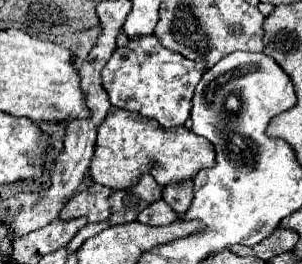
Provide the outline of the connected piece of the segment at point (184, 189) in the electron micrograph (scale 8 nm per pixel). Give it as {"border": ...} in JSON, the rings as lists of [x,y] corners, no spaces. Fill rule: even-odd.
{"border":[[[182,181],[182,183],[172,183],[168,187],[164,187],[164,201],[170,203],[170,207],[178,213],[184,215],[186,209],[190,207],[194,195],[192,195],[192,181]]]}

